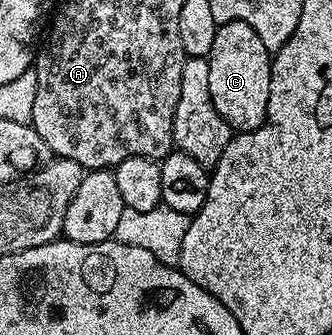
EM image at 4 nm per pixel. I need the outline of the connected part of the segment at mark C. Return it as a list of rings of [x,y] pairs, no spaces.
[[[245,21],[220,23],[213,37],[213,49],[207,55],[209,65],[209,97],[232,132],[252,131],[265,121],[269,109],[269,81],[273,55],[265,49],[261,37],[245,25]]]

